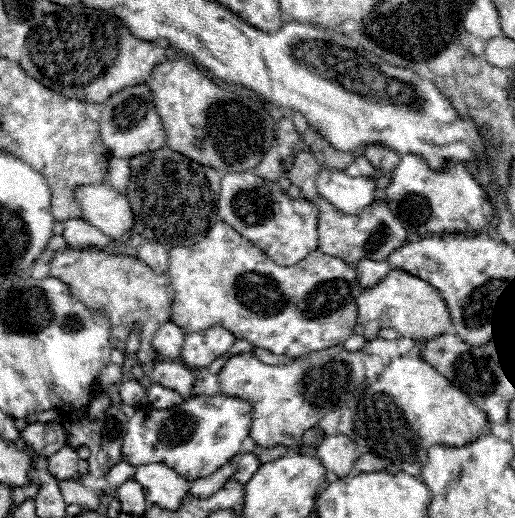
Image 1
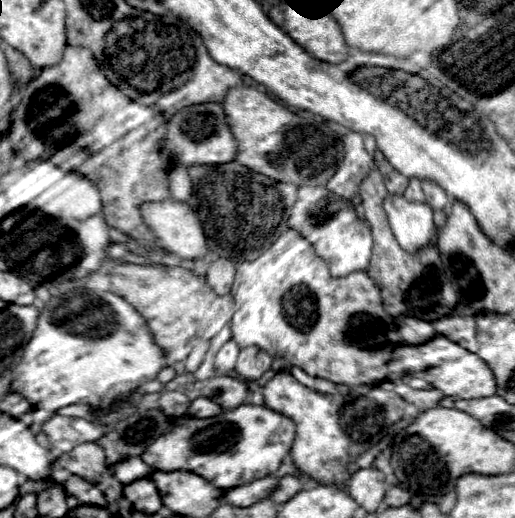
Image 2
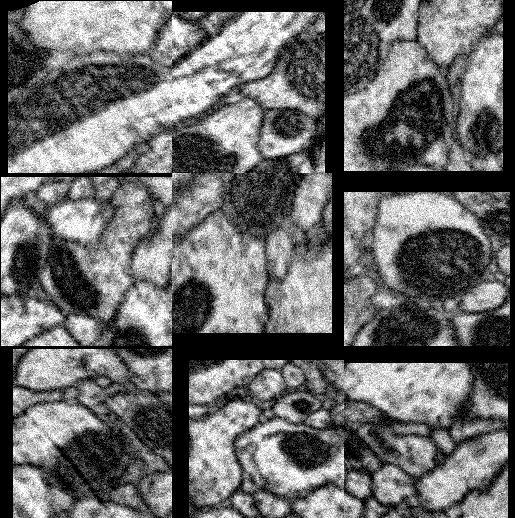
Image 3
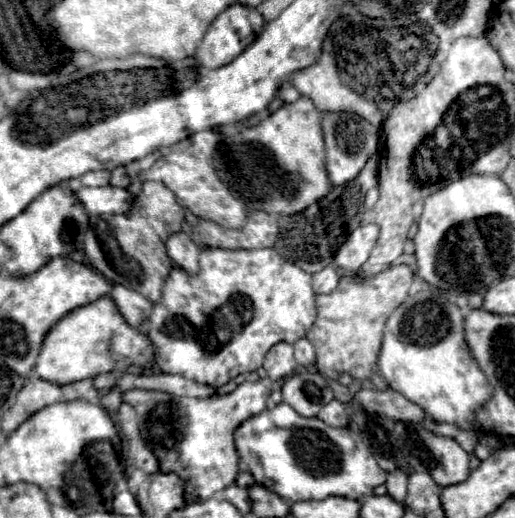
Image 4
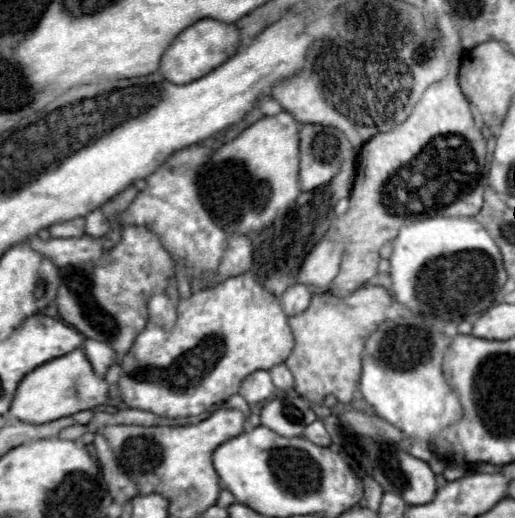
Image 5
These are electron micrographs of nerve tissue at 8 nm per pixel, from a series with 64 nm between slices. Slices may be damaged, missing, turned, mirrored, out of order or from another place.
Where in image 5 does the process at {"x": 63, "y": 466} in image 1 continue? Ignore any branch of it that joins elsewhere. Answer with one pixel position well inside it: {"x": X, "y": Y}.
{"x": 392, "y": 513}

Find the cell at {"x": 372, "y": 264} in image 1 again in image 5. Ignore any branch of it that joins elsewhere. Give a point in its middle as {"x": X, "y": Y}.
{"x": 101, "y": 356}

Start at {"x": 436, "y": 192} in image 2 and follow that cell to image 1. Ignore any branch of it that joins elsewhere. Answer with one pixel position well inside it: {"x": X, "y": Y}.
{"x": 384, "y": 159}

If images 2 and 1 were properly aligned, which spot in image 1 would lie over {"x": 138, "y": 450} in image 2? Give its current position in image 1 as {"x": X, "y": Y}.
{"x": 115, "y": 449}

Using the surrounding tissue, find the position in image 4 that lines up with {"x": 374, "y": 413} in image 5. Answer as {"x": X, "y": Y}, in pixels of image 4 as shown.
{"x": 395, "y": 390}

